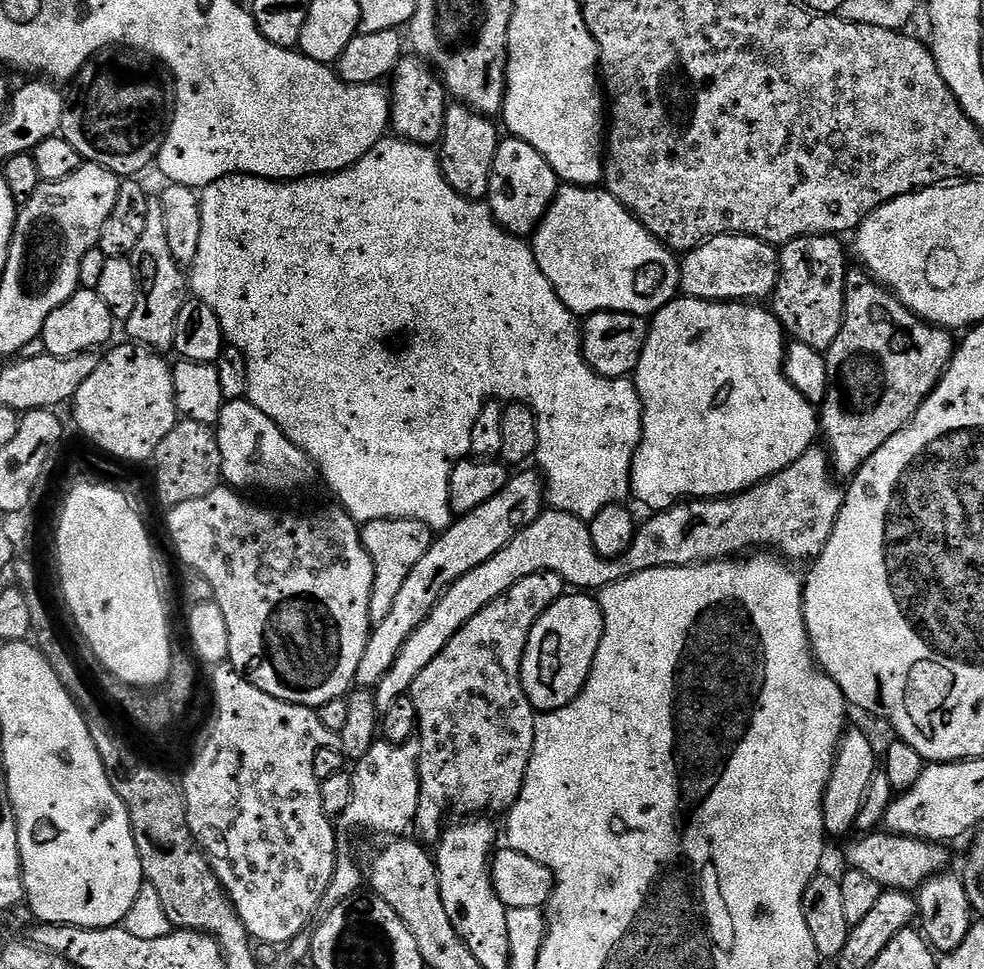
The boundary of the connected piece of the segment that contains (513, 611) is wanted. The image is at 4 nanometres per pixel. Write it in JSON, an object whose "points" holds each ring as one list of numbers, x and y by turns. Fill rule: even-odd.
{"points":[[553,572,530,574,522,578,522,582,514,582,514,586,490,602,486,610,478,610,478,614,474,614,474,618,470,618,470,622,466,622,450,642,446,642,442,654,438,654,438,658,434,658,434,662,414,678,410,695,420,742,420,801,414,832,425,845,439,845,446,827,444,819,451,812,457,812,460,818,469,814,492,814,488,812,511,809,519,801,534,750,538,715,520,677,524,651,538,618,542,618,544,611,565,592,563,578]]}

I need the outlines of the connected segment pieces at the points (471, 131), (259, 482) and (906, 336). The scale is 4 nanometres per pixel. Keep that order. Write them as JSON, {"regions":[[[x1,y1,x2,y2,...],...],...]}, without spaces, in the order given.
{"regions":[[[459,102,449,103,444,115,444,133,438,145,440,169,446,182,450,182,450,186,454,186,454,190,468,200,483,201,487,197,494,154,498,154,502,139,501,129,498,124,496,129,496,124,495,119,483,116]],[[246,398,225,403,218,422,214,425,218,450,222,454,222,480,237,490,261,488,264,492,292,492,304,488,317,475,318,469,302,451,258,406]],[[849,271,846,278,846,286,844,287,844,321,842,322,842,330,838,330,838,338,834,338,834,346,830,346,826,353,828,362,828,393,818,412,823,439,828,439,826,448,830,453,831,467,834,469,837,477,845,476,845,478,855,476,857,470,875,452,882,450,882,446,886,446,886,442,890,442,890,438,894,438,894,434,898,434,898,430,902,430,912,421,914,414,922,406,922,402,926,402,928,395,936,388,937,382,943,378,944,371,948,368,948,363,952,361,952,353,958,347,957,341,955,339,952,341,953,333,949,329,940,328,936,324,930,324,928,321,923,320,921,316,914,315,895,294,889,292,883,284,876,283,868,275,867,271,859,271]]]}

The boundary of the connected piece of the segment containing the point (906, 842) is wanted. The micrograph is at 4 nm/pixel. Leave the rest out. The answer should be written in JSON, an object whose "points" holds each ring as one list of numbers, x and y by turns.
{"points":[[877,830,875,832,870,832,867,834,860,834,855,837,857,840,853,842,852,845,849,846,848,849,845,850,844,856,846,859,848,859,848,862,846,862,848,868,853,868,854,870,862,870,862,874,866,874,869,878,874,878,874,882,878,882,880,884,881,889,884,890,891,890,894,892,911,892,915,893,917,890,919,890,924,883,930,879,930,877,937,875,945,869,949,867,948,864,948,852,943,843,940,842,933,842,931,840,915,840,914,838,910,838,909,836,895,836,893,832,887,831,887,830]]}

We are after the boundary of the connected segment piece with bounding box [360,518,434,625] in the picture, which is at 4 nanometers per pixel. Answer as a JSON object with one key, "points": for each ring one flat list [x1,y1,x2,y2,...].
{"points":[[378,518,374,522,360,525,362,546,366,546,366,554,370,554,370,562,374,562,374,586,370,590,370,618,373,625,380,624,386,614,394,606,398,593,406,578,410,578,410,570,418,566,422,554,430,550,434,533,426,522,418,522,414,518]]}

